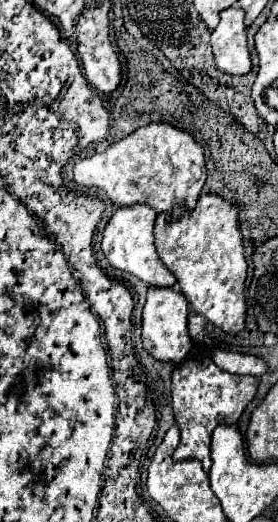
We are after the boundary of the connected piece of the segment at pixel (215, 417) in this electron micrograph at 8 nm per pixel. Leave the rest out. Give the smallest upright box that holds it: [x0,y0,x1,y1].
[171,359,259,471]

